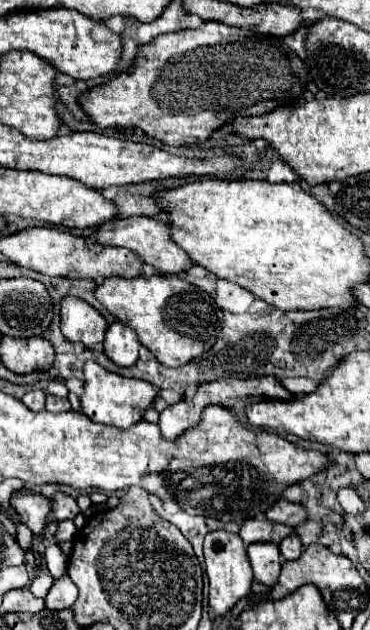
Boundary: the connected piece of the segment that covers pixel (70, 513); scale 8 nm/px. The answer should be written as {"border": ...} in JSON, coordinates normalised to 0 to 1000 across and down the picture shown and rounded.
{"border":[[[149,781],[149,787],[132,794],[132,800],[138,800],[138,813],[132,813],[132,819],[122,822],[127,832],[138,832],[138,829],[165,829],[165,825],[176,825],[176,822],[203,822],[203,816],[214,816],[208,797],[203,797],[203,790],[192,790],[186,784]]]}

